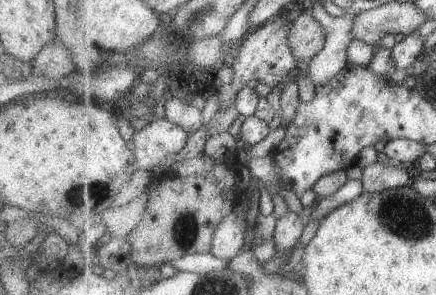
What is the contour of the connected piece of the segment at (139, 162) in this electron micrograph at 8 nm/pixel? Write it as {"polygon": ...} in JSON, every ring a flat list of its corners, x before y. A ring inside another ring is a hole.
{"polygon":[[167,117,151,118,141,129,133,132,132,168,148,172,166,156,182,151,188,145,190,134]]}

